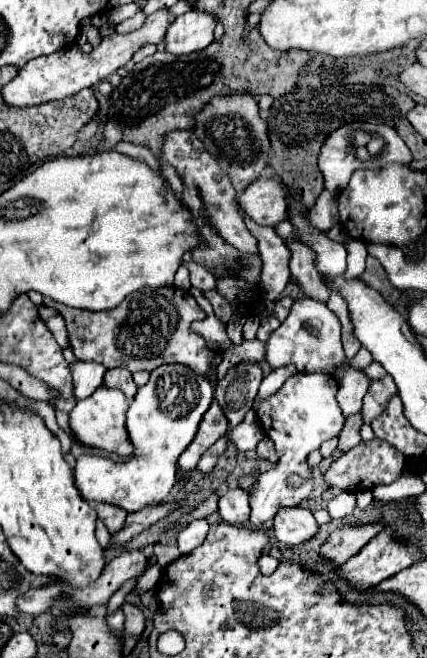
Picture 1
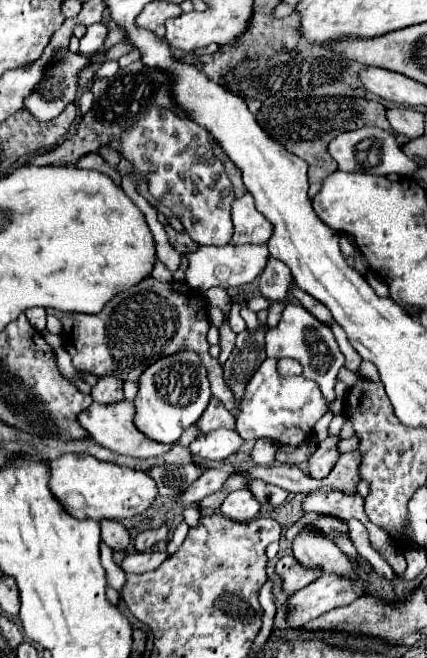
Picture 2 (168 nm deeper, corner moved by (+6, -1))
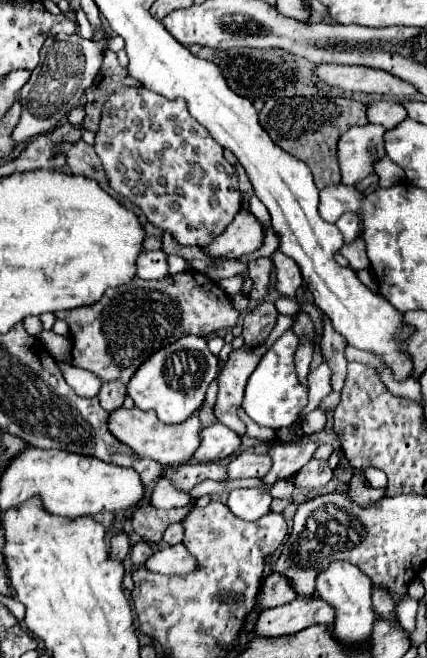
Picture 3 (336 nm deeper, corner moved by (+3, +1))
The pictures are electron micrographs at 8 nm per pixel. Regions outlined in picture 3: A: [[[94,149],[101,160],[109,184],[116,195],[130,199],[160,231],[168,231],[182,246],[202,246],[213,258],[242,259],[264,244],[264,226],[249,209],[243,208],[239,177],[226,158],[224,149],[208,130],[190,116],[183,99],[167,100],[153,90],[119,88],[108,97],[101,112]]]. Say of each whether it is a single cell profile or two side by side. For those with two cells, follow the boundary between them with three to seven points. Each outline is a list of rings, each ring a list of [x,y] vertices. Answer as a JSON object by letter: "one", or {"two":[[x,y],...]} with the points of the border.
{"A":{"two":[[242,206],[233,215],[231,222],[203,247]]}}

